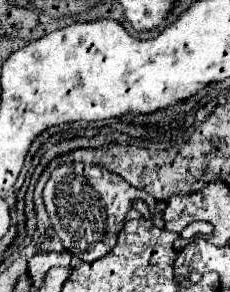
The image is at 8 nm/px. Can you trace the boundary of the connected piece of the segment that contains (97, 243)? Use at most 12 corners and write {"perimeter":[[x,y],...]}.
{"perimeter":[[66,162],[44,204],[64,248],[94,262],[114,248],[136,198],[106,168]]}

